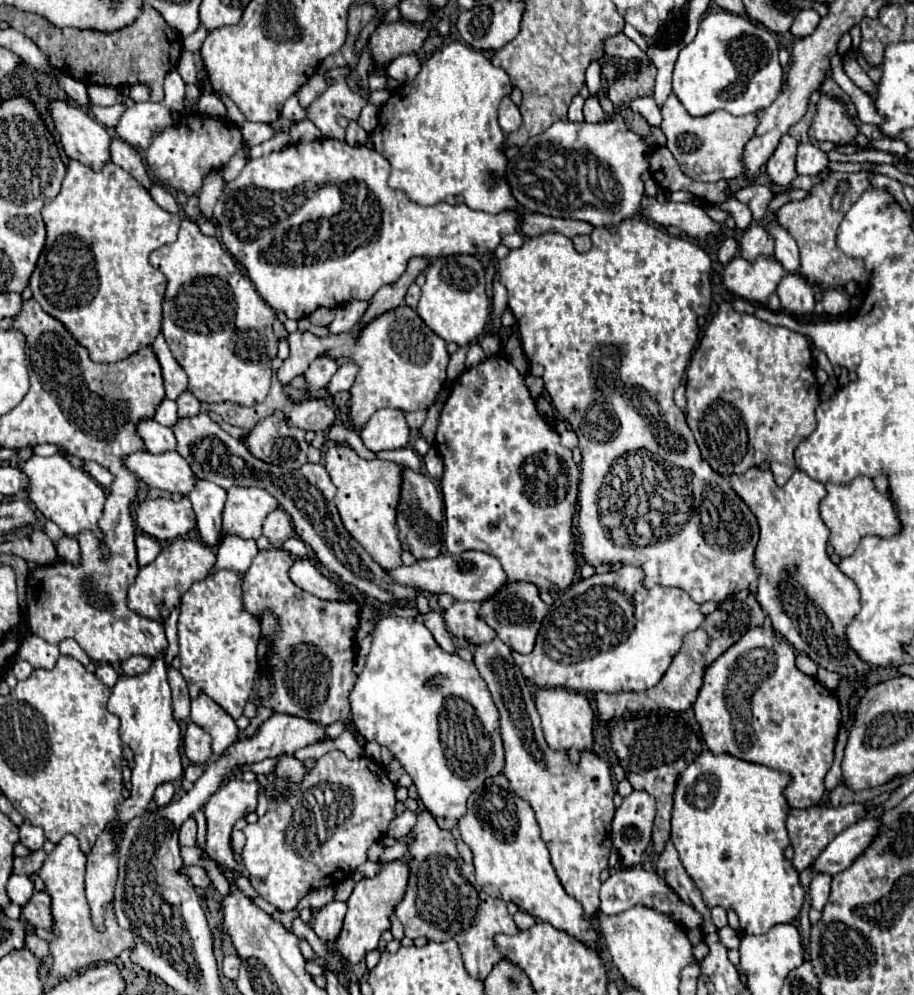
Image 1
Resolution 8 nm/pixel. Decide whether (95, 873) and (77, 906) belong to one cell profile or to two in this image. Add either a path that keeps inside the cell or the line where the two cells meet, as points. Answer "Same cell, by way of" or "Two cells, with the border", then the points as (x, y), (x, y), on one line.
Two cells, with the border (87, 855), (87, 866), (85, 871), (85, 895), (91, 910), (93, 925), (99, 931), (103, 931), (104, 929), (104, 906), (106, 904), (112, 903)

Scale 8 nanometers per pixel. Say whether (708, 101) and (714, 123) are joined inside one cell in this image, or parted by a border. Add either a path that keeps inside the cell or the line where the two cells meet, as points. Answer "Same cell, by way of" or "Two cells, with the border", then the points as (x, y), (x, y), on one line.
Two cells, with the border (681, 102), (686, 112), (696, 118), (708, 117), (708, 114), (716, 113), (718, 110), (726, 110), (726, 112), (734, 116), (741, 116)

